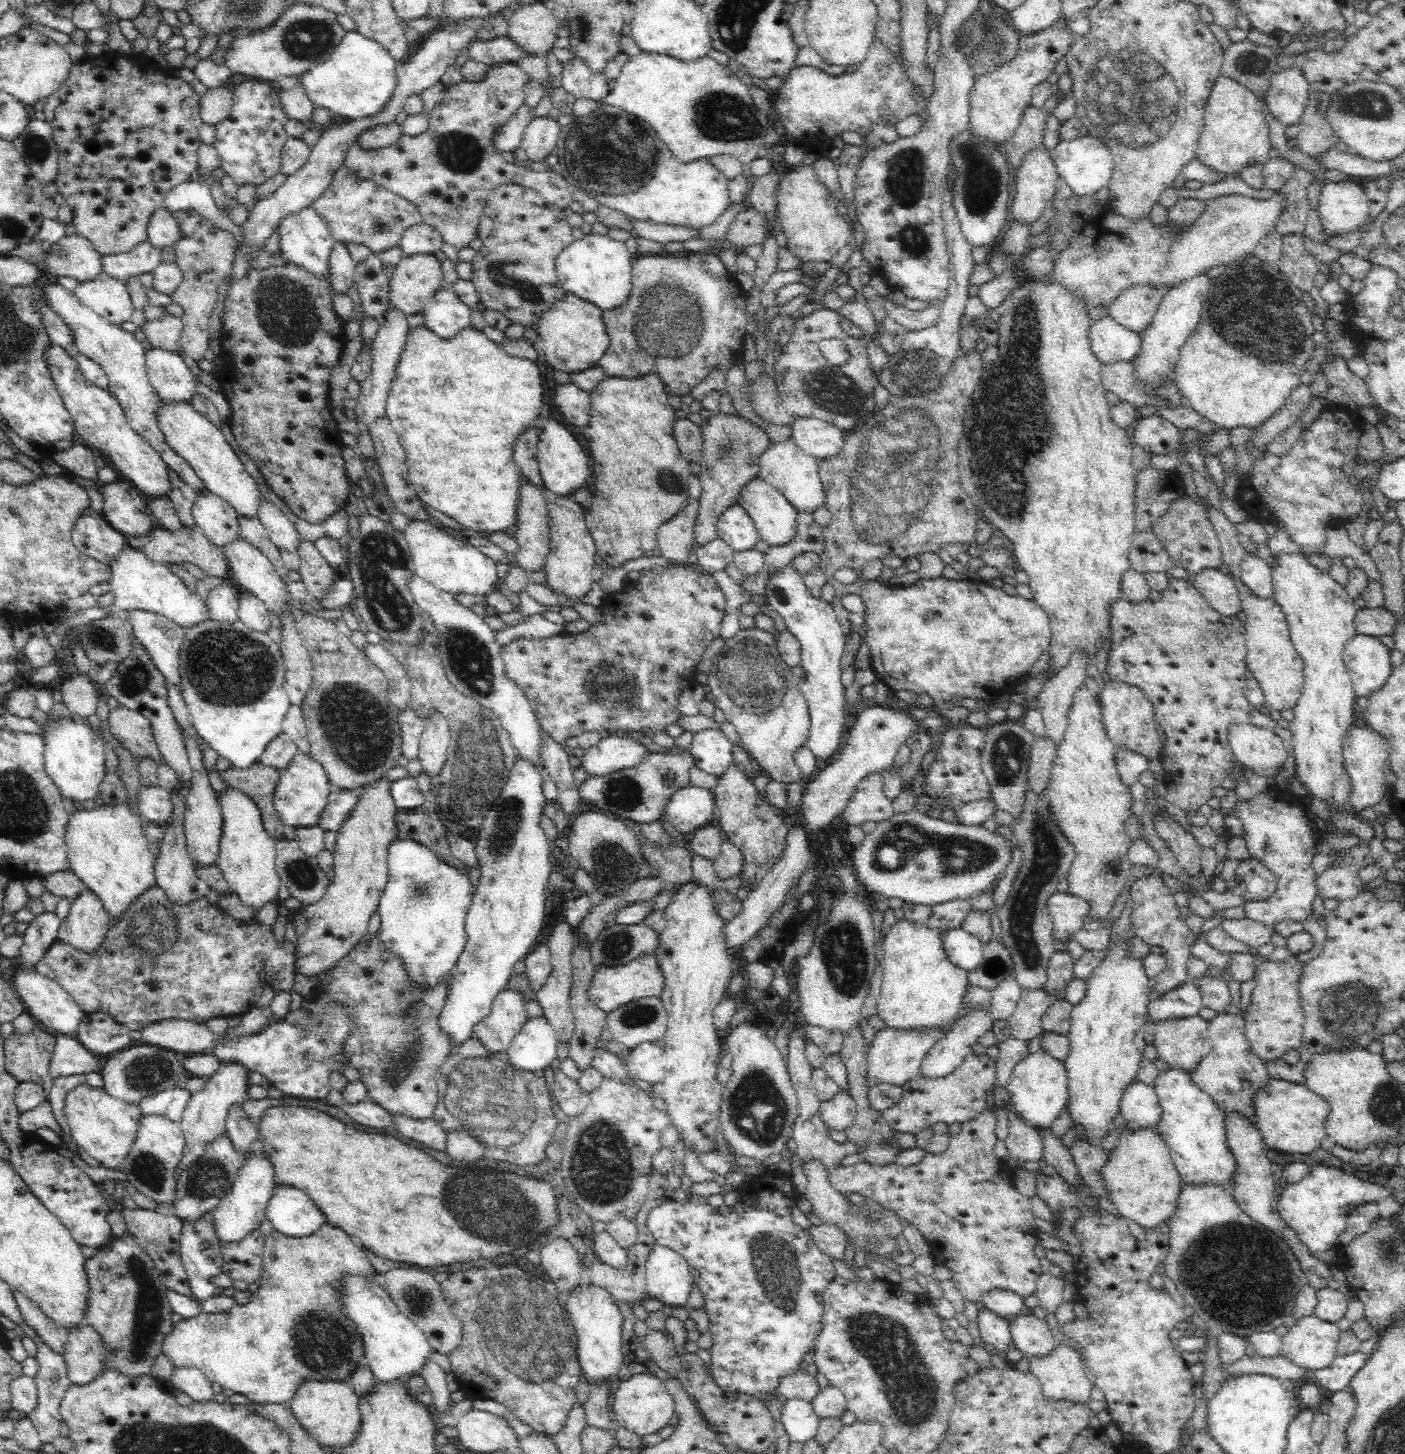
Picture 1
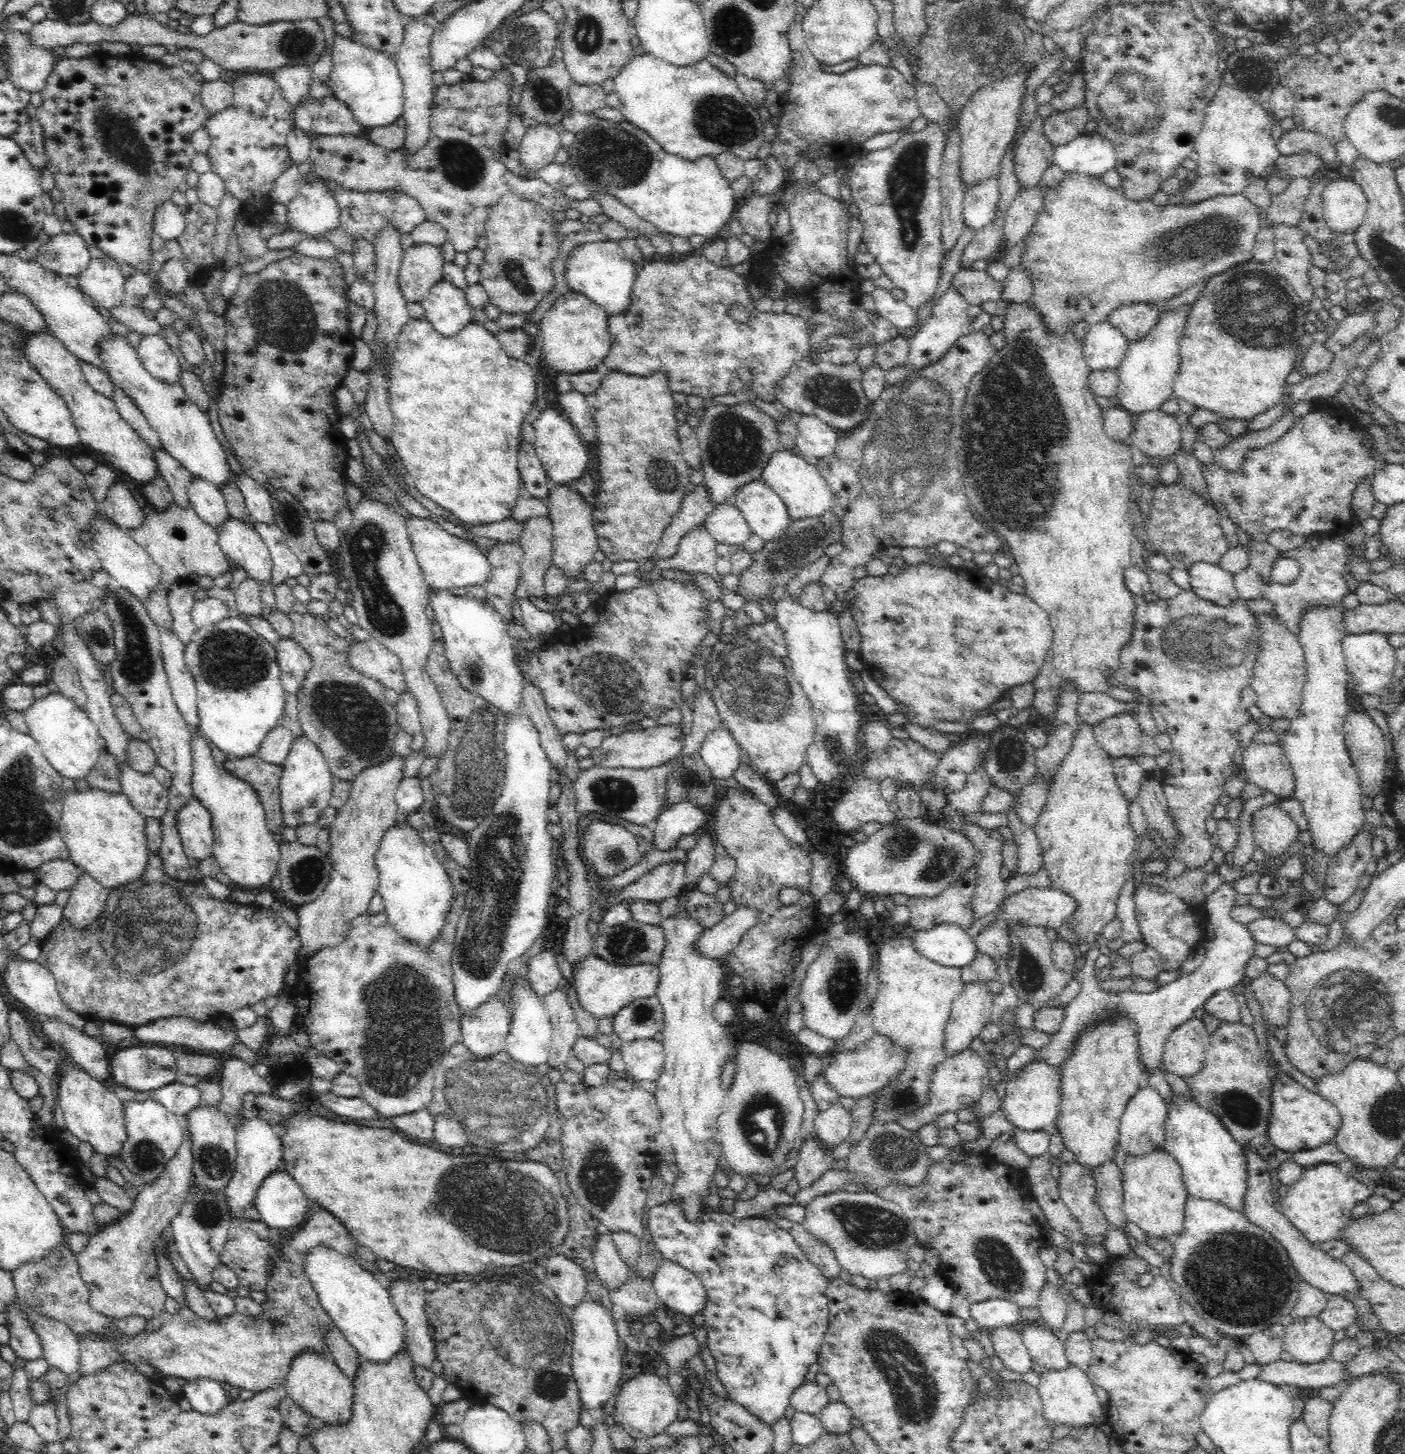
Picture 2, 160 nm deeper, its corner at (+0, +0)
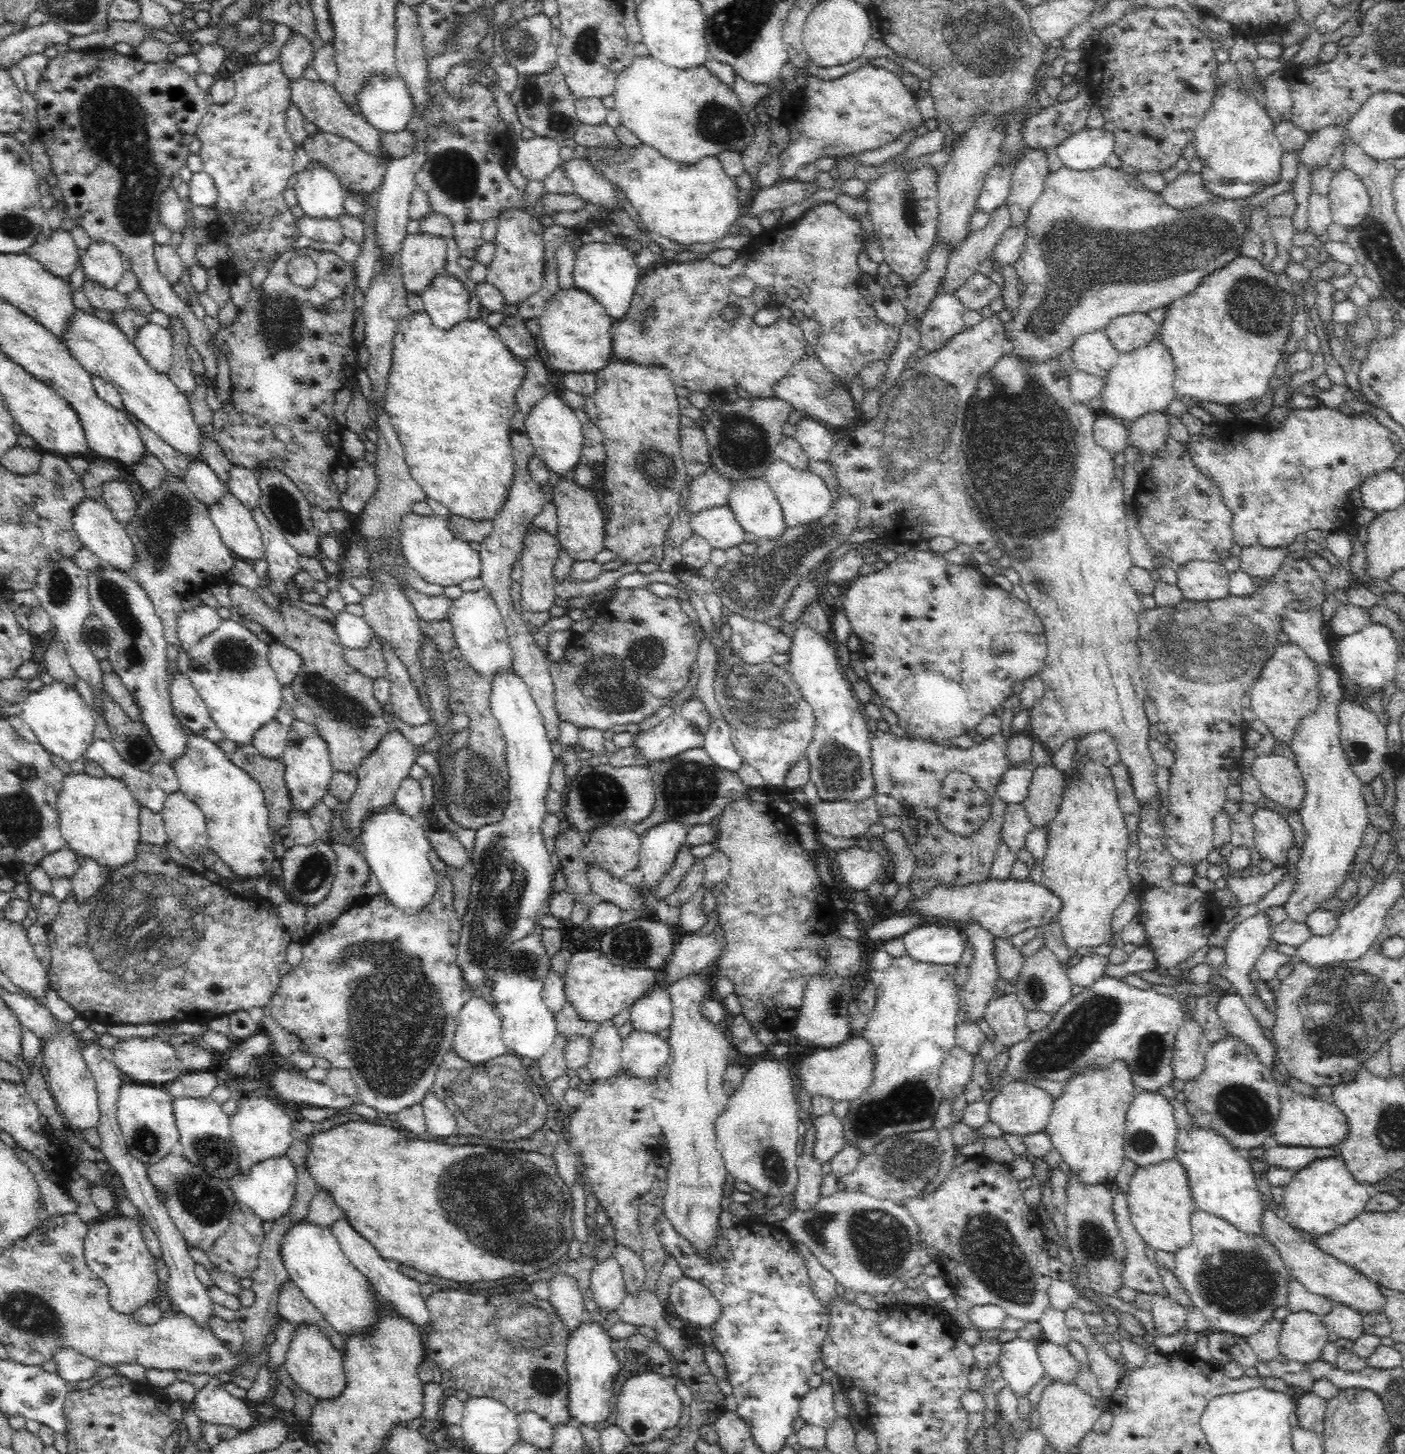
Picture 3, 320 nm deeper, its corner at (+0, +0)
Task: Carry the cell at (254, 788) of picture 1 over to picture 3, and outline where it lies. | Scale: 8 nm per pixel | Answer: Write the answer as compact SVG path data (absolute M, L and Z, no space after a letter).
M250 743L238 746L227 757L260 786L269 810L267 827L272 834L286 826L291 812L290 795L285 785L285 766L279 759L264 758Z

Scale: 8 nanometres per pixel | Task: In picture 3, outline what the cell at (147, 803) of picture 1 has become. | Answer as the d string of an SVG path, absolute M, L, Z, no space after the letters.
M94 740L85 758L97 762L114 780L123 782L140 807L148 807L152 812L161 814L167 794L149 772L136 768L122 758L111 740Z

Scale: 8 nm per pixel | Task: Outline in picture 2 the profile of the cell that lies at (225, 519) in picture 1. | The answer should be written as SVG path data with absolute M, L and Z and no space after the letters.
M193 478L193 482L187 488L187 495L191 508L196 511L200 520L215 528L217 532L230 518L222 491L208 481Z

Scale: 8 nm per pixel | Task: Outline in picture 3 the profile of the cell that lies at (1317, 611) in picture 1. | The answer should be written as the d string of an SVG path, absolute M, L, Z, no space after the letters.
M1314 663L1317 673L1316 706L1300 720L1288 744L1294 758L1296 758L1295 763L1299 768L1305 786L1304 796L1297 810L1305 834L1303 846L1299 850L1298 864L1296 864L1298 865L1298 877L1290 898L1284 904L1288 919L1294 923L1305 923L1310 912L1318 910L1324 901L1334 898L1334 892L1340 888L1341 881L1344 880L1344 873L1353 861L1356 848L1361 843L1364 829L1369 825L1363 784L1352 769L1351 763L1342 748L1342 743L1340 743L1339 710L1340 702L1343 700L1341 672L1332 663Z

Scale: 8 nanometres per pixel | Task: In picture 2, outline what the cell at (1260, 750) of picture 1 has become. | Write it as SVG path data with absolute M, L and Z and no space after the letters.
M1251 739L1246 746L1242 746L1242 756L1249 782L1280 798L1294 792L1292 769L1280 744L1266 744Z

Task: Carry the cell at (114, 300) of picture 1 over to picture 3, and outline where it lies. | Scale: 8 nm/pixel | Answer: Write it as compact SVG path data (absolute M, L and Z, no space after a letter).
M92 242L81 260L85 280L106 290L115 289L124 276L122 257L111 244Z

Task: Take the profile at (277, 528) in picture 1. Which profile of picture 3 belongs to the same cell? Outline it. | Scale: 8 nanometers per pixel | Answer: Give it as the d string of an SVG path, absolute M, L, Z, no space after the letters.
M233 466L231 471L229 492L252 512L260 508L259 478L258 474L246 468Z

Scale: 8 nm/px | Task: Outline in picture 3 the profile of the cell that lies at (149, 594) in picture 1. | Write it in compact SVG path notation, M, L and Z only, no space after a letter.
M84 498L84 502L76 507L72 522L80 541L92 554L96 554L105 566L110 566L114 571L124 574L134 572L136 569L136 552L125 529L126 525L114 518L104 502Z

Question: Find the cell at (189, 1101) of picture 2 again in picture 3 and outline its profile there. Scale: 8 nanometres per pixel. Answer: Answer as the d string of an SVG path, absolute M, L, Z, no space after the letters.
M183 1072L176 1080L165 1086L168 1098L206 1098L212 1089L220 1084L220 1080L214 1073L204 1072Z

